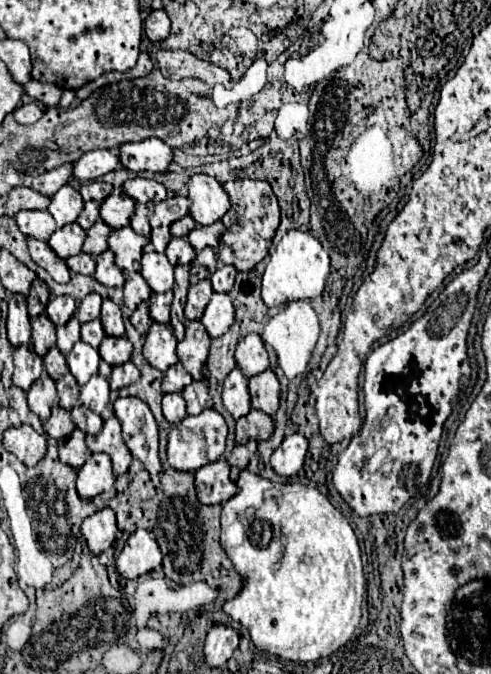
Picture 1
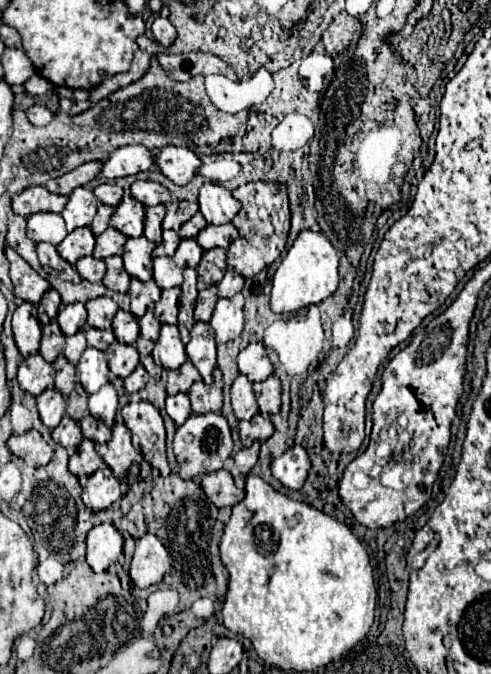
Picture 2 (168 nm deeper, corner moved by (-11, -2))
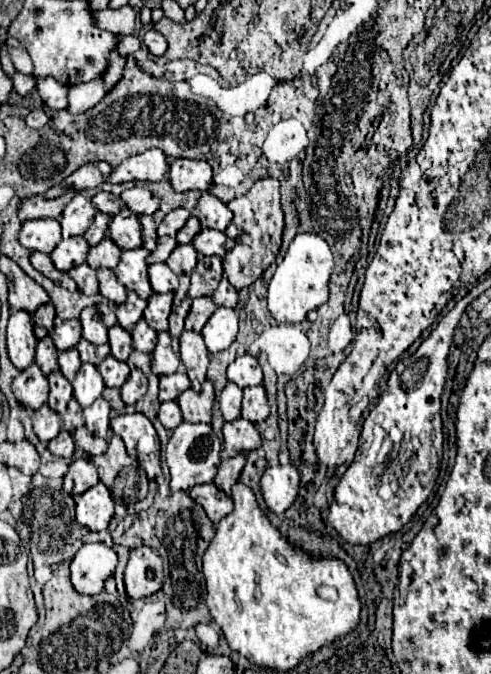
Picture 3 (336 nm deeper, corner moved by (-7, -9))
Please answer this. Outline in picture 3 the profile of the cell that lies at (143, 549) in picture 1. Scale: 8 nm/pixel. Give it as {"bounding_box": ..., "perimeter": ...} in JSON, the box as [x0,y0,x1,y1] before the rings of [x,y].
{"bounding_box":[125,546,163,600],"perimeter":[[[147,546],[131,550],[125,568],[125,588],[131,600],[153,596],[163,584],[163,560]]]}

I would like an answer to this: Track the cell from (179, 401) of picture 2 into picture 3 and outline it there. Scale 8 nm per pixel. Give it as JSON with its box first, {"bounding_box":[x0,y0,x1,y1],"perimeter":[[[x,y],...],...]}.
{"bounding_box":[159,402,183,430],"perimeter":[[[163,402],[161,408],[159,408],[159,422],[161,422],[167,430],[175,430],[175,428],[183,422],[179,404],[177,404],[177,402]]]}

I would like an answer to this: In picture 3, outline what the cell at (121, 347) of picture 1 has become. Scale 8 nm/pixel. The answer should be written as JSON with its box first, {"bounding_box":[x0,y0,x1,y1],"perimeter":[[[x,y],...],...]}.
{"bounding_box":[99,354,129,388],"perimeter":[[[111,354],[99,364],[99,372],[103,376],[103,382],[105,386],[109,388],[121,388],[123,382],[127,380],[129,376],[129,366],[125,362],[119,362],[115,360]]]}

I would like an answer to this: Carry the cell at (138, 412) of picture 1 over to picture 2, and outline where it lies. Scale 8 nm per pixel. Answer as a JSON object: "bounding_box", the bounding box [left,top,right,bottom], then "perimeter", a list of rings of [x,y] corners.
{"bounding_box":[121,401,169,475],"perimeter":[[[131,401],[121,409],[123,421],[133,435],[133,447],[141,451],[145,461],[161,475],[169,475],[165,453],[165,425],[157,407],[147,401]]]}

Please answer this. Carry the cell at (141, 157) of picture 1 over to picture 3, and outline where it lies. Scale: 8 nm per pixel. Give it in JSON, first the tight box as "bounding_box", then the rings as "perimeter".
{"bounding_box":[169,158,213,192],"perimeter":[[[177,158],[171,162],[169,178],[175,192],[187,190],[209,190],[213,182],[213,170],[205,160]]]}

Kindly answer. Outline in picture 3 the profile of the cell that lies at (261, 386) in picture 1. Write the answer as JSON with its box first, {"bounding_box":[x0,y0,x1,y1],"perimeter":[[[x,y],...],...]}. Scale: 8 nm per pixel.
{"bounding_box":[241,386,269,424],"perimeter":[[[253,386],[243,390],[243,406],[241,406],[241,418],[247,418],[249,422],[257,424],[263,422],[269,416],[269,402],[263,386]]]}

